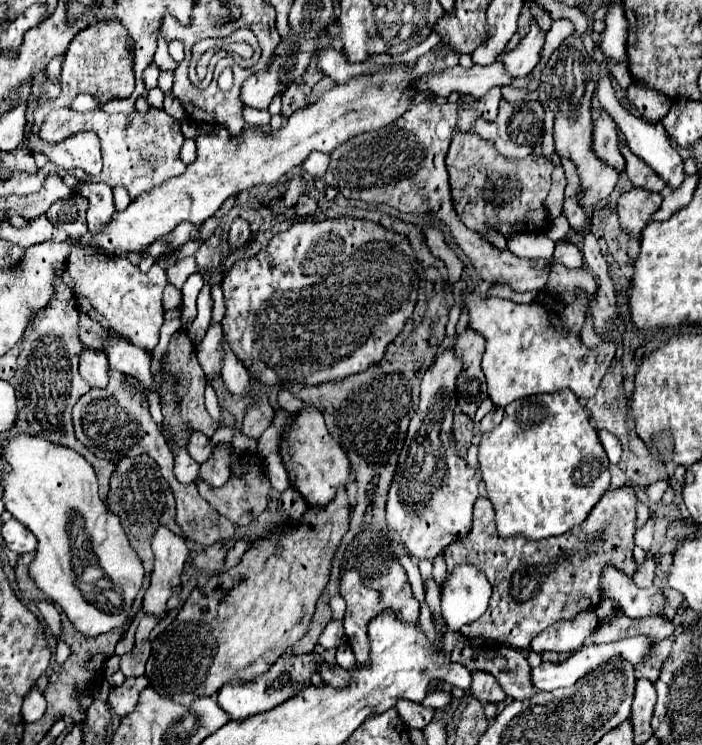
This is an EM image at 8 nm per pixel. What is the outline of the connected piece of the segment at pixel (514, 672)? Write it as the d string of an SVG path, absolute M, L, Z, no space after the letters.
M468 637L468 639L454 645L454 649L450 653L450 659L464 665L468 671L486 671L486 673L490 673L500 683L504 693L512 699L528 699L528 697L534 695L534 687L532 687L532 683L528 683L530 665L528 665L522 651L516 651L508 645L502 645L502 643L496 643L496 641L490 641L490 639L480 639L480 637L470 639Z

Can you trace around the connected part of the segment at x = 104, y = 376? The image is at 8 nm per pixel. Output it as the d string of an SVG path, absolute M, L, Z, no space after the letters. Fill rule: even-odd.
M82 349L80 355L80 375L90 387L104 389L108 385L108 357L102 351Z

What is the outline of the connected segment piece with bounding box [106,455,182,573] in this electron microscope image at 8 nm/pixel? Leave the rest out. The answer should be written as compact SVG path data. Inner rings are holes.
M140 455L136 459L120 459L120 463L116 465L116 471L112 473L112 481L110 481L110 495L108 495L108 509L120 517L120 523L122 523L122 529L124 533L128 535L130 539L130 545L132 549L140 555L142 563L146 565L148 573L152 569L152 549L150 549L150 539L156 531L158 525L168 525L172 531L180 531L180 527L176 525L174 517L176 517L176 501L174 501L174 495L168 487L168 483L164 483L164 487L156 487L156 483L164 483L162 475L160 475L160 469L156 465L154 459L150 459L148 455ZM116 473L124 473L122 475L116 475ZM172 521L172 523L170 523ZM178 527L178 529L176 529Z

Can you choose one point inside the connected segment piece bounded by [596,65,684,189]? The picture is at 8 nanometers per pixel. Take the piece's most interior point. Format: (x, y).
(649, 141)

